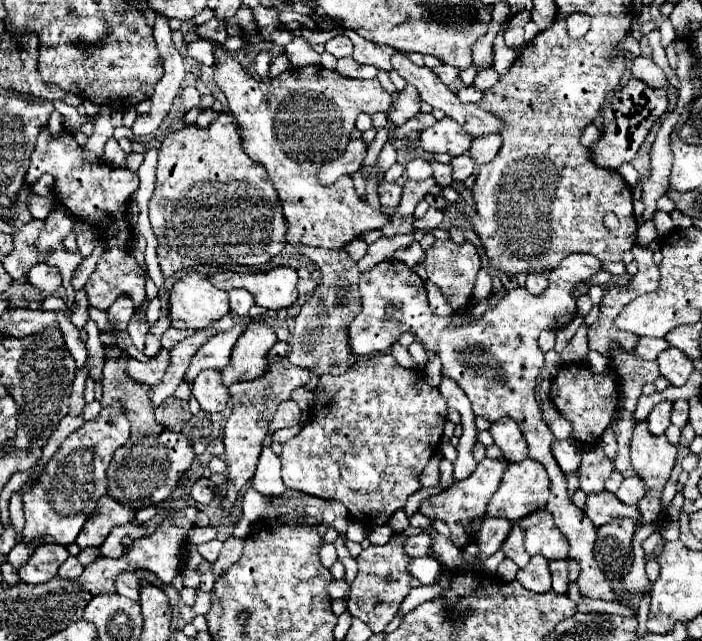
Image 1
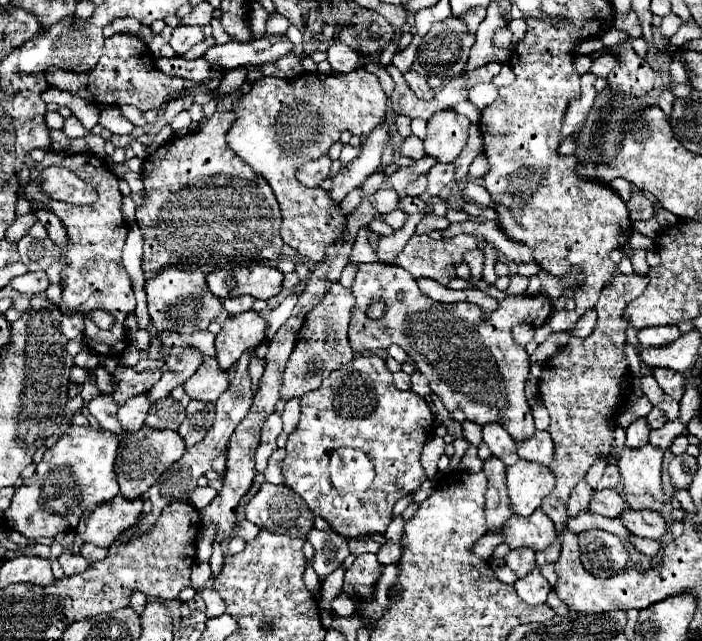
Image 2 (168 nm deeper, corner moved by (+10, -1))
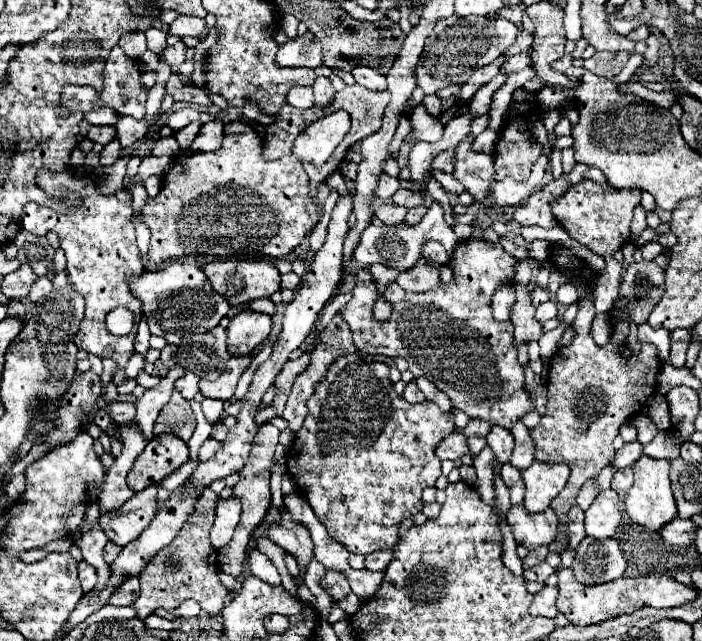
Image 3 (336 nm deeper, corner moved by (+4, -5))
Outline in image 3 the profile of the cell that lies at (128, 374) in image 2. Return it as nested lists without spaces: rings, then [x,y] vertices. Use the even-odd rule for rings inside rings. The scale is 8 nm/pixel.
[[[103,396],[98,397],[98,406],[106,411],[114,423],[118,425],[124,425],[126,421],[132,421],[132,417],[136,415],[136,409],[134,409],[134,403],[112,403],[112,405],[106,405],[103,402]]]

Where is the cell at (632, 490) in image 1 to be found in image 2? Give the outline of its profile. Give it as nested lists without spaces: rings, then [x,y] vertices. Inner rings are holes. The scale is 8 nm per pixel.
[[[602,489],[592,495],[588,509],[592,513],[604,515],[604,517],[618,517],[618,513],[622,513],[626,509],[626,503],[616,489]]]

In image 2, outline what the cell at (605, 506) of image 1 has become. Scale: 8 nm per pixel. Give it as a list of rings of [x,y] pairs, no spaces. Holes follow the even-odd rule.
[[[626,509],[618,515],[618,519],[624,523],[624,527],[638,535],[638,537],[648,537],[648,539],[662,539],[666,533],[666,521],[660,513],[656,511],[634,511]]]

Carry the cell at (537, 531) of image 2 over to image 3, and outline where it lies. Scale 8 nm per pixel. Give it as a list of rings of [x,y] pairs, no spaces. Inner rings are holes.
[[[512,505],[506,513],[518,545],[526,549],[536,549],[540,545],[550,545],[558,535],[558,517],[552,509],[530,513],[524,505]]]

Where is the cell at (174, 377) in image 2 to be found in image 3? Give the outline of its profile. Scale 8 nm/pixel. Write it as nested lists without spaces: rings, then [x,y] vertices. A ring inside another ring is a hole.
[[[182,367],[170,369],[168,377],[164,377],[156,387],[146,389],[146,393],[136,401],[136,417],[134,417],[134,423],[142,431],[142,435],[144,435],[146,441],[150,441],[154,437],[152,429],[154,429],[154,423],[156,423],[156,417],[158,417],[160,409],[168,403],[168,397],[174,391],[174,383],[176,383],[176,379],[182,373],[184,373]]]

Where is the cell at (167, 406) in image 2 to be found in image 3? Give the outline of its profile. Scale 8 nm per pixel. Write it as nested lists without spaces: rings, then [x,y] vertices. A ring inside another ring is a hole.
[[[174,391],[170,401],[164,405],[164,409],[158,415],[154,433],[156,435],[172,433],[172,435],[178,435],[182,441],[188,441],[194,433],[194,427],[196,427],[196,421],[188,401],[178,391]]]

